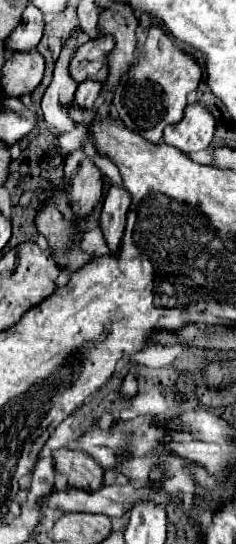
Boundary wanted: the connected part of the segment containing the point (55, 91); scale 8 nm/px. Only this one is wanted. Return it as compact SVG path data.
M77 30L73 34L73 38L67 40L67 44L65 44L65 48L63 48L63 52L61 52L57 64L55 64L53 82L49 84L49 88L47 88L47 92L41 100L45 122L47 122L47 126L49 126L49 130L55 138L59 138L61 134L77 128L77 126L73 126L73 118L69 118L65 114L65 102L73 102L75 88L77 88L77 82L67 72L69 60L73 56L75 40L77 40Z

